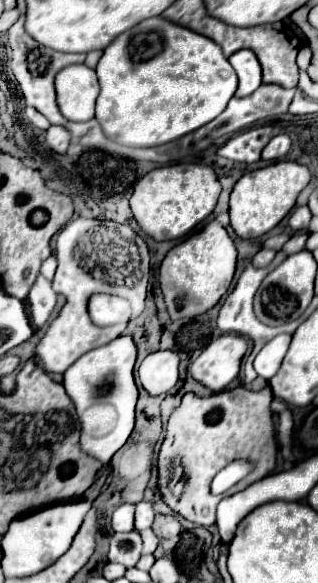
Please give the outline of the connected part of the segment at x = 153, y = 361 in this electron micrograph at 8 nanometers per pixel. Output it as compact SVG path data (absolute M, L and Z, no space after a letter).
M177 351L149 353L139 365L139 381L149 395L163 395L179 381L179 355Z

